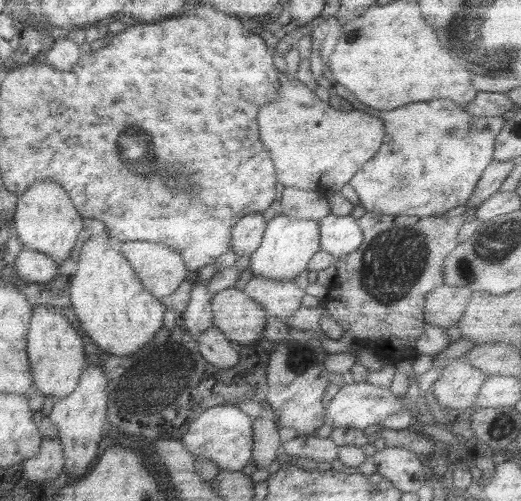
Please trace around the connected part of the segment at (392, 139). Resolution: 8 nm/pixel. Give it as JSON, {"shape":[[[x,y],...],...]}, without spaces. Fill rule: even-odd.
{"shape":[[[337,16],[318,20],[309,35],[310,69],[305,77],[312,86],[318,84],[330,96],[334,95],[350,102],[354,110],[362,110],[382,120],[386,138],[382,138],[381,147],[348,182],[364,212],[426,218],[442,215],[450,208],[465,204],[482,171],[491,162],[495,138],[505,120],[500,116],[473,116],[464,111],[464,107],[445,99],[414,102],[398,110],[398,120],[392,120],[396,110],[376,112],[362,106],[350,92],[332,82],[333,78],[327,66],[340,32]]]}

